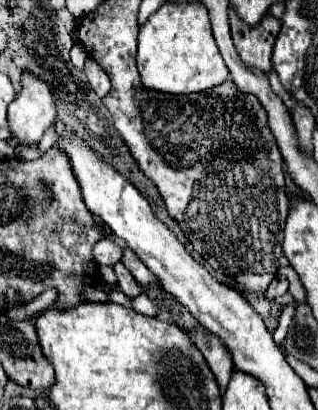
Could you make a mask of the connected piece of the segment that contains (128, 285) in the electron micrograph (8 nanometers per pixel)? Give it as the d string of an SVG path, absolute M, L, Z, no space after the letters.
M119 262L119 264L115 264L113 266L115 268L115 274L117 274L117 278L119 278L119 288L121 288L121 292L123 294L127 294L129 298L135 298L135 296L139 296L139 294L145 294L145 288L131 276L131 272Z

